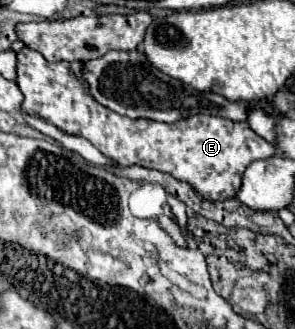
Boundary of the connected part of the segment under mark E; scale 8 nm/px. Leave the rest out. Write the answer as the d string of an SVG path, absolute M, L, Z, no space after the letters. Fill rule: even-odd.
M24 47L18 53L16 83L24 93L22 111L38 115L66 133L88 139L102 155L118 165L142 165L170 173L174 179L192 185L208 201L226 201L240 189L242 169L252 161L272 157L274 145L258 137L246 121L230 121L220 115L194 115L184 123L168 125L150 119L128 119L98 105L80 79L80 61L48 63L38 51Z

